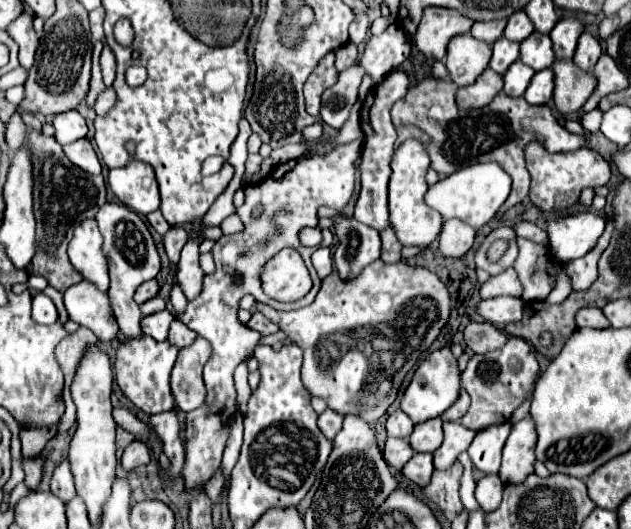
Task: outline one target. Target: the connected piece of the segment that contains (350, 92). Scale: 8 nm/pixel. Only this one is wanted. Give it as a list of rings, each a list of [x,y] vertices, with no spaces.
[[[352,65],[350,69],[340,73],[340,79],[334,87],[330,87],[322,93],[320,117],[332,129],[340,129],[348,121],[350,109],[358,99],[358,87],[360,87],[362,77],[364,77],[362,67]]]

